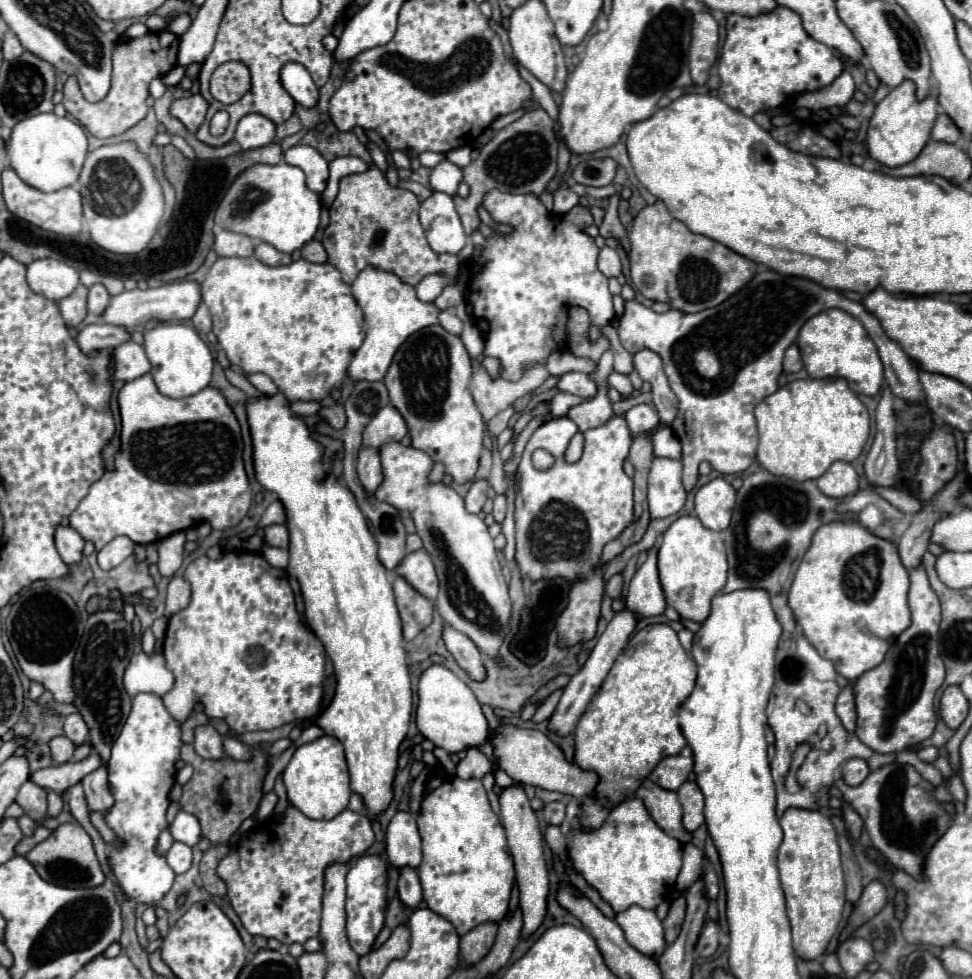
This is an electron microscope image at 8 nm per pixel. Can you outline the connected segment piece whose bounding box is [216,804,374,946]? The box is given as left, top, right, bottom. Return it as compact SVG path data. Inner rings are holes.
M288 804L280 818L270 818L264 824L260 824L260 828L242 832L240 838L234 844L230 844L230 850L220 860L216 872L226 882L230 904L234 912L240 916L248 934L276 938L286 946L294 942L304 944L308 938L318 936L320 930L326 866L332 866L334 862L346 864L356 854L362 856L372 846L372 842L374 842L374 832L370 818L366 814L344 810L332 820L310 820L298 808Z

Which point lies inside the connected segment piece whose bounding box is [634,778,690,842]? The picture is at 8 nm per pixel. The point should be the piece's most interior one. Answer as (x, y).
(663, 806)

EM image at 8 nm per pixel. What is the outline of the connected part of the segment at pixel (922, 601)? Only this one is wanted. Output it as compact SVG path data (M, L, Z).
M924 562L910 570L908 606L912 612L912 624L894 640L884 662L862 674L852 684L858 712L856 736L880 754L902 752L934 734L934 696L946 676L944 662L938 652L940 602L934 590L930 590Z

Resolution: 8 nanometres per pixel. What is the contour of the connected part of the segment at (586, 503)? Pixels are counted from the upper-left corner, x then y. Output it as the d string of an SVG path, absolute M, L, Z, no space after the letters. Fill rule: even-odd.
M622 416L610 418L610 422L590 428L584 432L584 454L576 464L568 464L564 460L564 450L570 442L570 438L578 432L578 426L570 418L552 418L550 422L544 422L528 440L518 470L516 470L516 562L520 568L520 576L538 582L542 578L586 578L586 582L574 582L574 590L570 590L568 606L562 610L556 622L558 632L558 648L568 648L586 640L592 640L596 636L596 626L600 618L600 604L604 596L604 576L602 570L594 570L598 566L598 554L602 554L602 546L606 542L618 538L630 522L634 522L634 500L632 500L632 478L624 474L624 460L630 450L632 432L626 426L626 420ZM534 450L546 450L554 456L554 466L548 470L538 470L532 466L532 452Z

